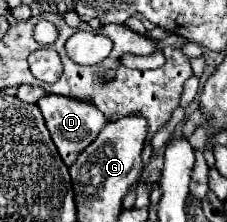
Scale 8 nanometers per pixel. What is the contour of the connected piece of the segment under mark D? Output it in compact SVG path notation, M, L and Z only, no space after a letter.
M47 94L37 102L37 106L41 108L45 124L51 132L51 138L67 166L71 166L77 160L77 156L99 136L99 132L107 124L107 118L103 114L99 114L99 110L95 110L95 106L91 102L85 102L85 100Z

